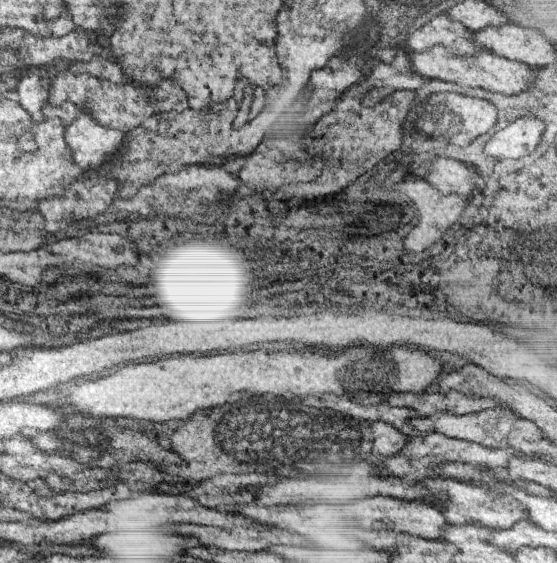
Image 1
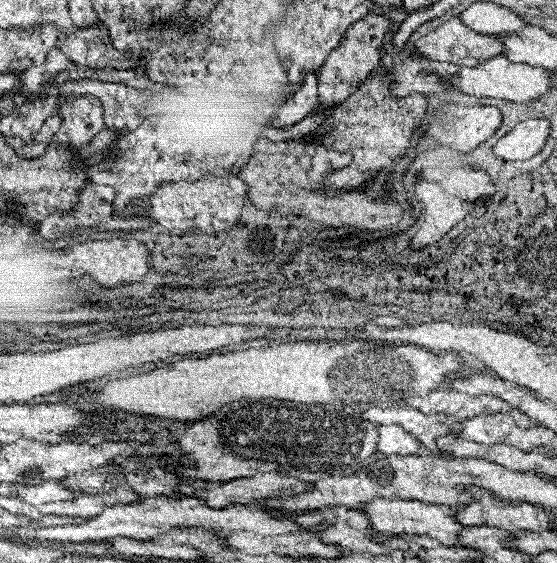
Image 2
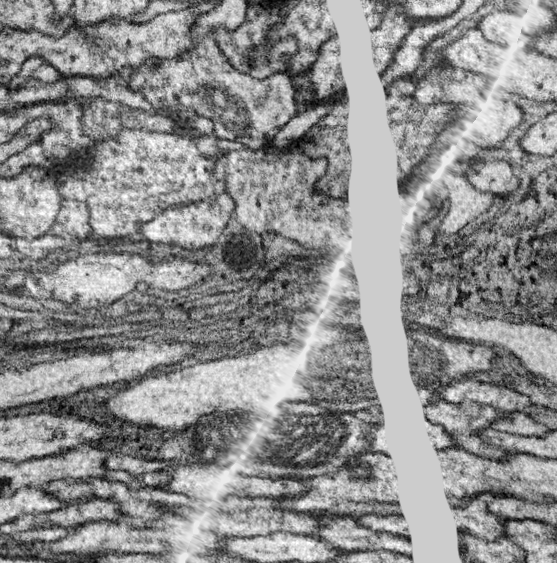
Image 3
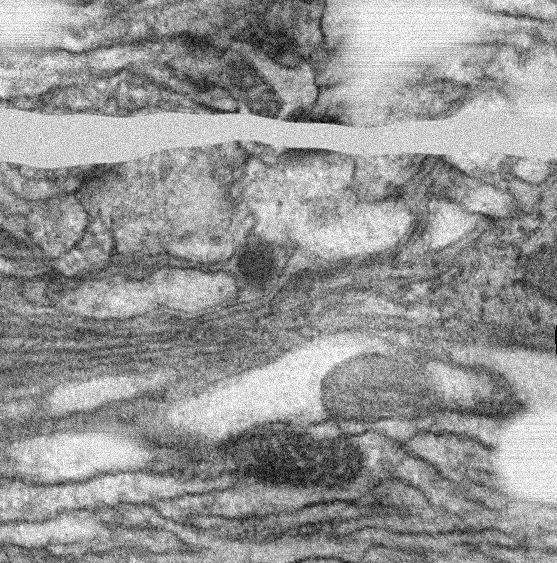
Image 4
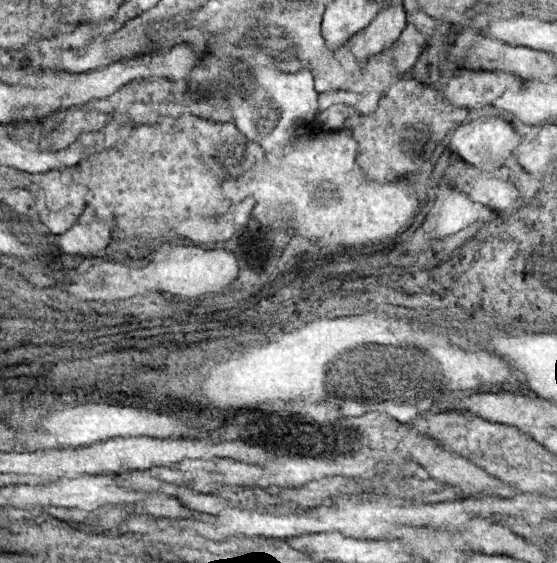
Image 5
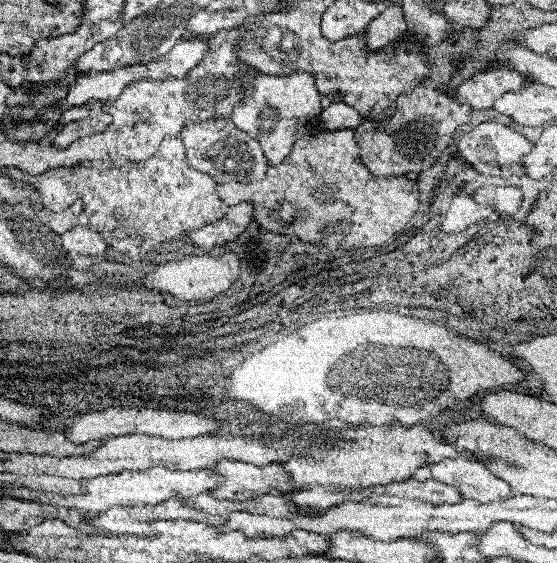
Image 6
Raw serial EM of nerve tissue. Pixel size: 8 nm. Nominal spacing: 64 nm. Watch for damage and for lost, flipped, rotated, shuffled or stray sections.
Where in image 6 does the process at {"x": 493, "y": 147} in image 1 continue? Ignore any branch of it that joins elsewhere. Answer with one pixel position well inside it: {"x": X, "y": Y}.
{"x": 540, "y": 161}

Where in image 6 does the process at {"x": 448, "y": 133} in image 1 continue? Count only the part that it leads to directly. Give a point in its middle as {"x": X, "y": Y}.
{"x": 490, "y": 148}

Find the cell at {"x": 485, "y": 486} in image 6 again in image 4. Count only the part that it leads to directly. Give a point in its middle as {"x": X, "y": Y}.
{"x": 422, "y": 476}

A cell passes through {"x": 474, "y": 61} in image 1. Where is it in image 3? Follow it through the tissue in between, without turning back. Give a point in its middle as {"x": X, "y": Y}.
{"x": 542, "y": 79}

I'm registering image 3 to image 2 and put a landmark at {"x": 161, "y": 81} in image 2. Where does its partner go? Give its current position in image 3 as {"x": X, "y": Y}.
{"x": 135, "y": 92}

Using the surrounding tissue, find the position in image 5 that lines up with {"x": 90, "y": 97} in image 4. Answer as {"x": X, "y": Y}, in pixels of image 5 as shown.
{"x": 89, "y": 118}

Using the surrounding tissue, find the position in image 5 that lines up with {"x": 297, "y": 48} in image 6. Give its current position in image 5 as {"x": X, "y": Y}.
{"x": 297, "y": 48}

